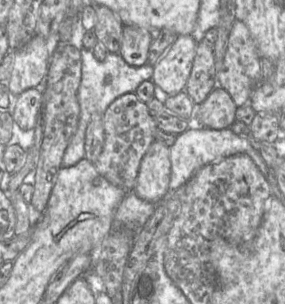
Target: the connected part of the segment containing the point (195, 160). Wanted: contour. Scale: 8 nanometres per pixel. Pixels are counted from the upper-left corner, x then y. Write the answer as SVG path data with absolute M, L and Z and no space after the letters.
M191 121L191 127L178 134L175 143L169 148L171 174L168 194L173 193L177 188L189 181L203 166L236 154L248 155L267 178L269 169L259 152L250 144L247 138L235 134L230 128L210 129L196 125Z

